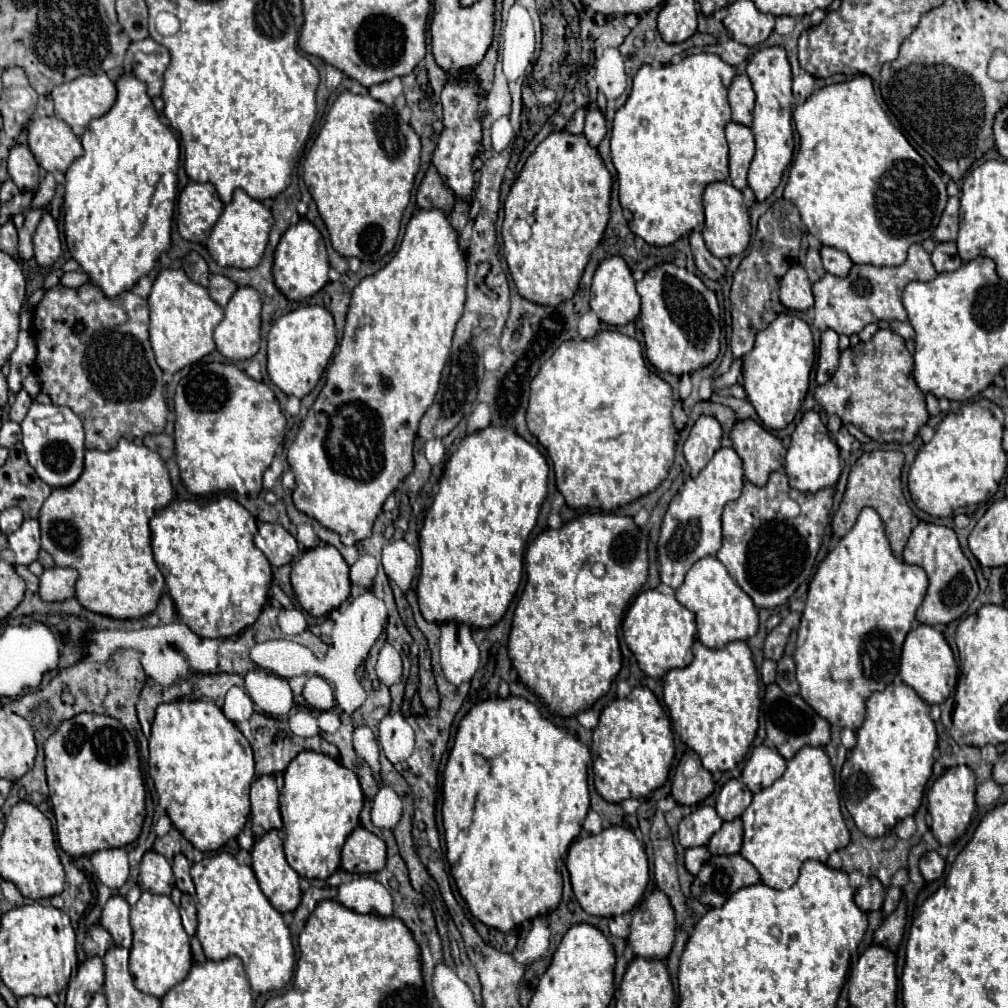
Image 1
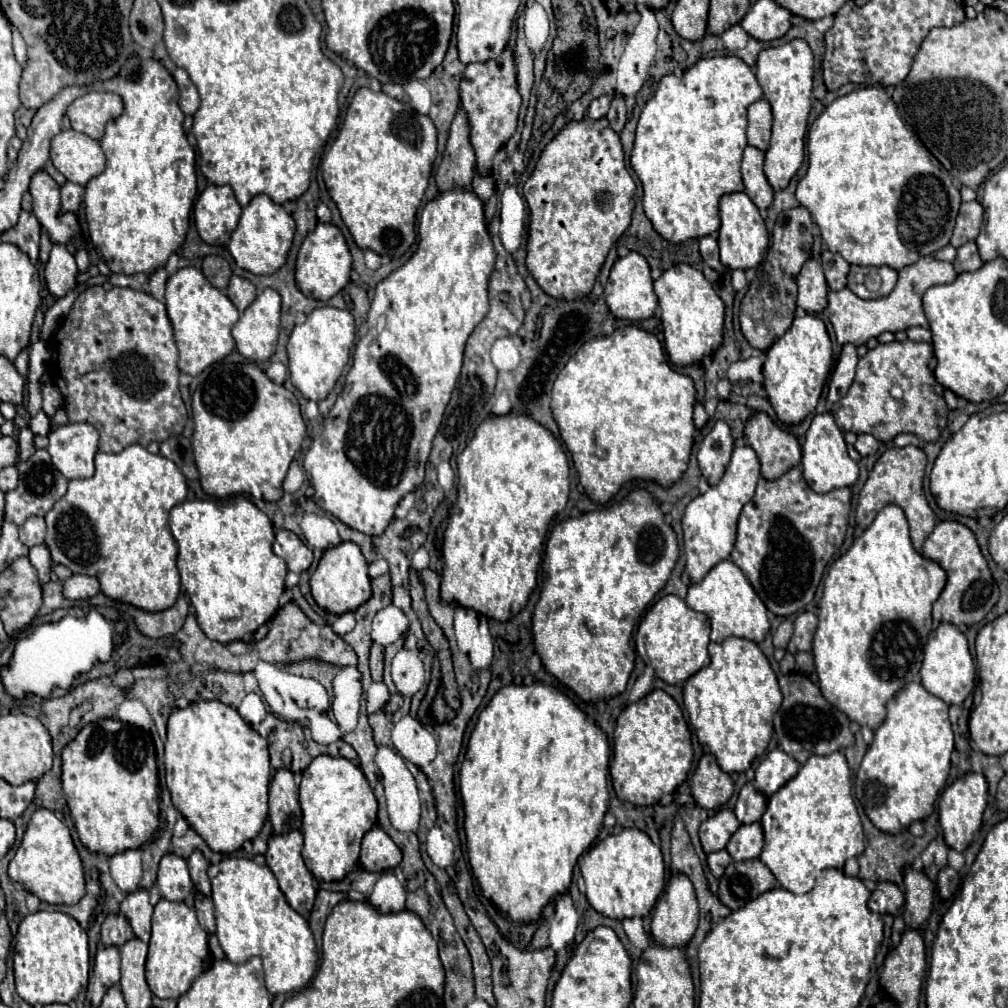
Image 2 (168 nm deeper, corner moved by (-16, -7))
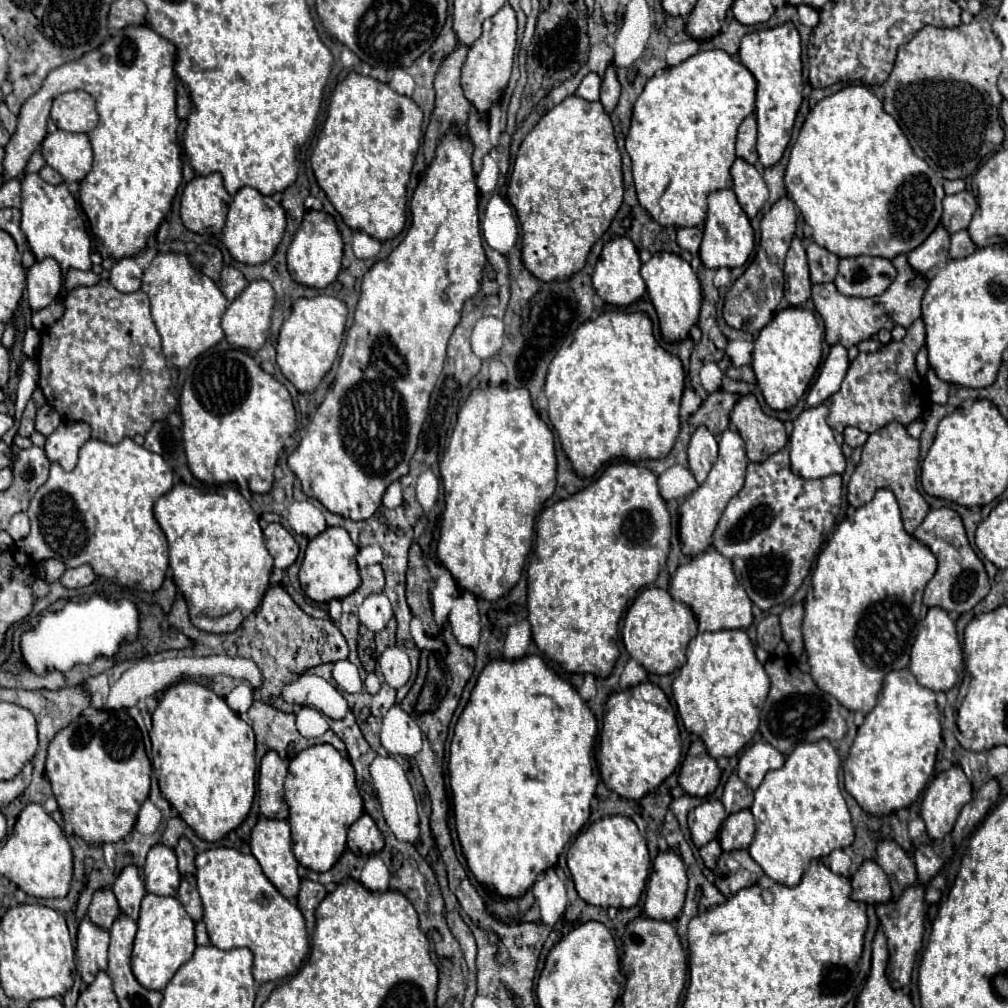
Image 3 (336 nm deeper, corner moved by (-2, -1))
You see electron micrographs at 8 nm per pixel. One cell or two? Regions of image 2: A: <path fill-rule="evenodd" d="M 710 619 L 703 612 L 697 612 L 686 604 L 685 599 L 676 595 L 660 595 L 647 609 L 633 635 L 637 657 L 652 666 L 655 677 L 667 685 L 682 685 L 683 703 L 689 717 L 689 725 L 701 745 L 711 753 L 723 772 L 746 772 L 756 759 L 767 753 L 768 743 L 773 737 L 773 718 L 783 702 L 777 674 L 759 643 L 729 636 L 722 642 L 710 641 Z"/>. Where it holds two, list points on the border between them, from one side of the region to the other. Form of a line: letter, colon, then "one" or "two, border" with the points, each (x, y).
A: two, border (710, 641), (707, 647), (709, 662), (690, 675), (681, 684)

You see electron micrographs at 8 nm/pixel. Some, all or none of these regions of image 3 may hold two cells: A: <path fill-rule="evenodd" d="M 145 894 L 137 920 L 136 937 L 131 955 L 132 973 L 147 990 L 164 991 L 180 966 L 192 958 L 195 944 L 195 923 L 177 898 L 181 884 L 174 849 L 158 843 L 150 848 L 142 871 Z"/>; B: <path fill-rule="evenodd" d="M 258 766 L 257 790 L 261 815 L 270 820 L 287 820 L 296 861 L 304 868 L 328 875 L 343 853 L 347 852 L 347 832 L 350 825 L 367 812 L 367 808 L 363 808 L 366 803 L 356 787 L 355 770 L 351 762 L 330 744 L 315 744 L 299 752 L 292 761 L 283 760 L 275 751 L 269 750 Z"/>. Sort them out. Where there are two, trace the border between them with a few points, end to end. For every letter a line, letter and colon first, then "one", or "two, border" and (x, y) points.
A: two, border (147, 893), (162, 896), (176, 897)
B: two, border (290, 761), (287, 765), (287, 772), (282, 785), (288, 809), (287, 819)

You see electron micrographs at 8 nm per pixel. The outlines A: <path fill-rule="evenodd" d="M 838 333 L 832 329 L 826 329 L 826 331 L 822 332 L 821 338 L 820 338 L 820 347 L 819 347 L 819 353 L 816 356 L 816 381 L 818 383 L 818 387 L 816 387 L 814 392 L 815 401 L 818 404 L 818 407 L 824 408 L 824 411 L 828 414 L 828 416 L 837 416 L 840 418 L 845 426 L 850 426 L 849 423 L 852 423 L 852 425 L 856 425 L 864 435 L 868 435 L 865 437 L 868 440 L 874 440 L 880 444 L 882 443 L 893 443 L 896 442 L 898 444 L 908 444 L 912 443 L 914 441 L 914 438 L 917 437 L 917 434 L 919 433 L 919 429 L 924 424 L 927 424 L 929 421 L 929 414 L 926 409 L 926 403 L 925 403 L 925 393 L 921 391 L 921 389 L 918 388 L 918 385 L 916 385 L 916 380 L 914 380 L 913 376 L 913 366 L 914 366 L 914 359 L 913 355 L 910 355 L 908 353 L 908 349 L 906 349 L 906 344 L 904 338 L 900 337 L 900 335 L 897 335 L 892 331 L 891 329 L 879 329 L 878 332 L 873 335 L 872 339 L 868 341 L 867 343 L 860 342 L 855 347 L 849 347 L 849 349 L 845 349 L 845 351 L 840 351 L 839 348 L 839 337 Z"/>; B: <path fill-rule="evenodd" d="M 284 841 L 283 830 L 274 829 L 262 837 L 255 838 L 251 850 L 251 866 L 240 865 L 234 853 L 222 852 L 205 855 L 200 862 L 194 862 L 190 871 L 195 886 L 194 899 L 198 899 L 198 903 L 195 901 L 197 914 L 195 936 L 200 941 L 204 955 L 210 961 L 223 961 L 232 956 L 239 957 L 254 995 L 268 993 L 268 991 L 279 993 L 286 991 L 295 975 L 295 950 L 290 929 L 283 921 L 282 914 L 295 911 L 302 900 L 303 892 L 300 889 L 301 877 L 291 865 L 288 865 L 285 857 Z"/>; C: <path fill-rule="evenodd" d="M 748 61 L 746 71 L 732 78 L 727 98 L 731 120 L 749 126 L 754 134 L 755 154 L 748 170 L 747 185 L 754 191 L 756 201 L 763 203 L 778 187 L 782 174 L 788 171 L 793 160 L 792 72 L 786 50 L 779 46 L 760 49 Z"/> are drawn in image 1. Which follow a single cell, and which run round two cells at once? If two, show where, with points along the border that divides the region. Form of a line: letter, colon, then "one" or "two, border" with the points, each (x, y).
A: two, border (841, 351), (834, 372), (828, 380), (818, 384)
B: two, border (251, 866), (259, 889), (281, 914)
C: two, border (746, 72), (754, 93), (750, 125)

